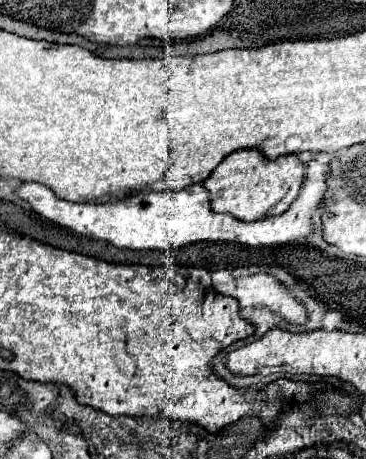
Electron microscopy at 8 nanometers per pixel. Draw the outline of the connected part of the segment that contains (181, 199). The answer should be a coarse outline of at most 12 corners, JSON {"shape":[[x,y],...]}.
{"shape":[[314,155],[278,217],[212,211],[202,183],[72,203],[40,183],[16,193],[44,219],[120,249],[196,241],[306,243],[330,159]]}

